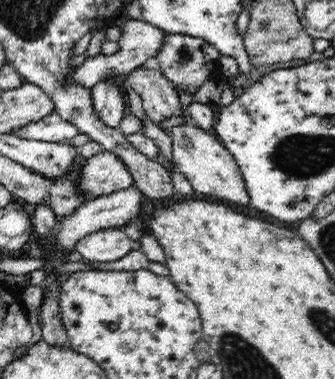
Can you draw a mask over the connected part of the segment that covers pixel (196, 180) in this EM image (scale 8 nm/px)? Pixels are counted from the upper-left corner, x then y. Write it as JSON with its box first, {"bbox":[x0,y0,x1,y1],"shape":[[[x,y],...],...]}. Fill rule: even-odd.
{"bbox":[168,123,250,206],"shape":[[[186,123],[171,127],[168,133],[171,136],[173,164],[192,184],[195,196],[249,206],[250,199],[237,161],[213,132],[208,133],[193,124]]]}

